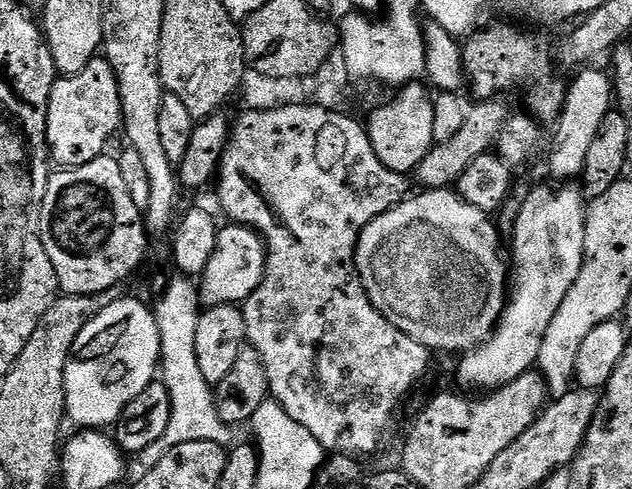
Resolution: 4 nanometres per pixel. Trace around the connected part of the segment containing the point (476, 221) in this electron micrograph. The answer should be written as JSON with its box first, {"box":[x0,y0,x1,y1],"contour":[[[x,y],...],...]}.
{"box":[354,188,508,354],"contour":[[[432,188],[419,191],[419,193],[419,196],[417,194],[411,195],[394,208],[390,208],[384,214],[377,216],[362,231],[354,255],[354,261],[358,267],[358,277],[362,280],[368,298],[382,313],[382,317],[392,326],[399,328],[404,334],[411,336],[416,342],[420,342],[424,347],[433,350],[435,353],[458,352],[457,354],[465,354],[472,352],[493,336],[494,329],[498,326],[498,319],[502,317],[508,299],[508,256],[507,253],[506,256],[502,253],[502,244],[498,241],[499,225],[497,223],[494,225],[490,221],[493,220],[491,213],[476,210],[476,206],[464,202],[457,191],[449,188]]]}

